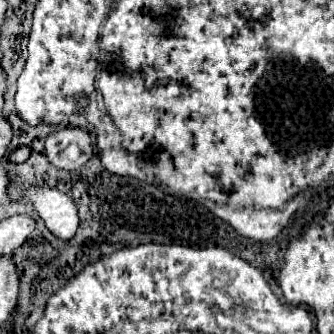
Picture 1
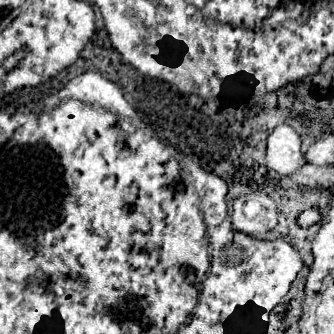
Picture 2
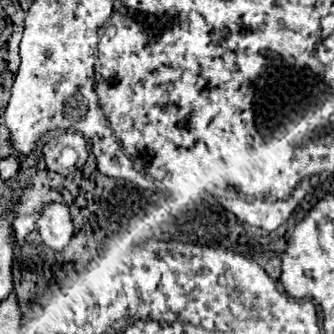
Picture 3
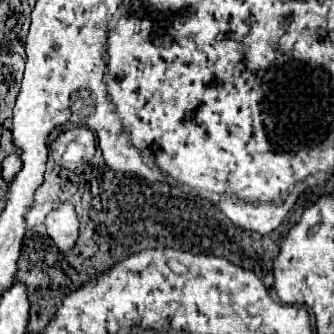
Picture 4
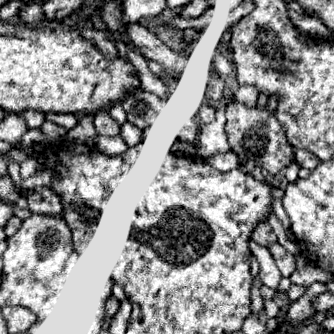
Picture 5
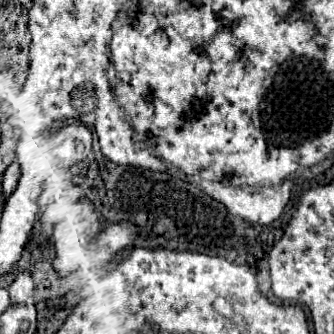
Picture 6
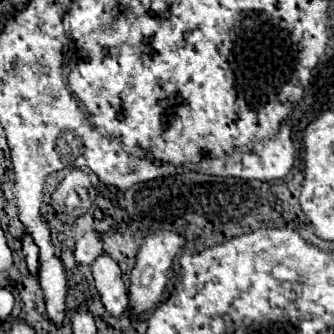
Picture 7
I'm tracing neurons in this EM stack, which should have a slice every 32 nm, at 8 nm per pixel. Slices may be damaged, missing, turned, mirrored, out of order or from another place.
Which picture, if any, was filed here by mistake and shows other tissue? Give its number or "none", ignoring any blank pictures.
5

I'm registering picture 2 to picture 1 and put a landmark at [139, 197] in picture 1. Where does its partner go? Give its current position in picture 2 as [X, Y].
[202, 146]

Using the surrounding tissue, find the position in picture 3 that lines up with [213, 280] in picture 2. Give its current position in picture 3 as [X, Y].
[85, 76]

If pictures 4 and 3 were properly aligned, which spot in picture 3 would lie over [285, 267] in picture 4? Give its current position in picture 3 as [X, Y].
[291, 262]

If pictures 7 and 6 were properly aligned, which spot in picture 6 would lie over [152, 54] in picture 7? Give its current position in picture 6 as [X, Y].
[202, 54]

